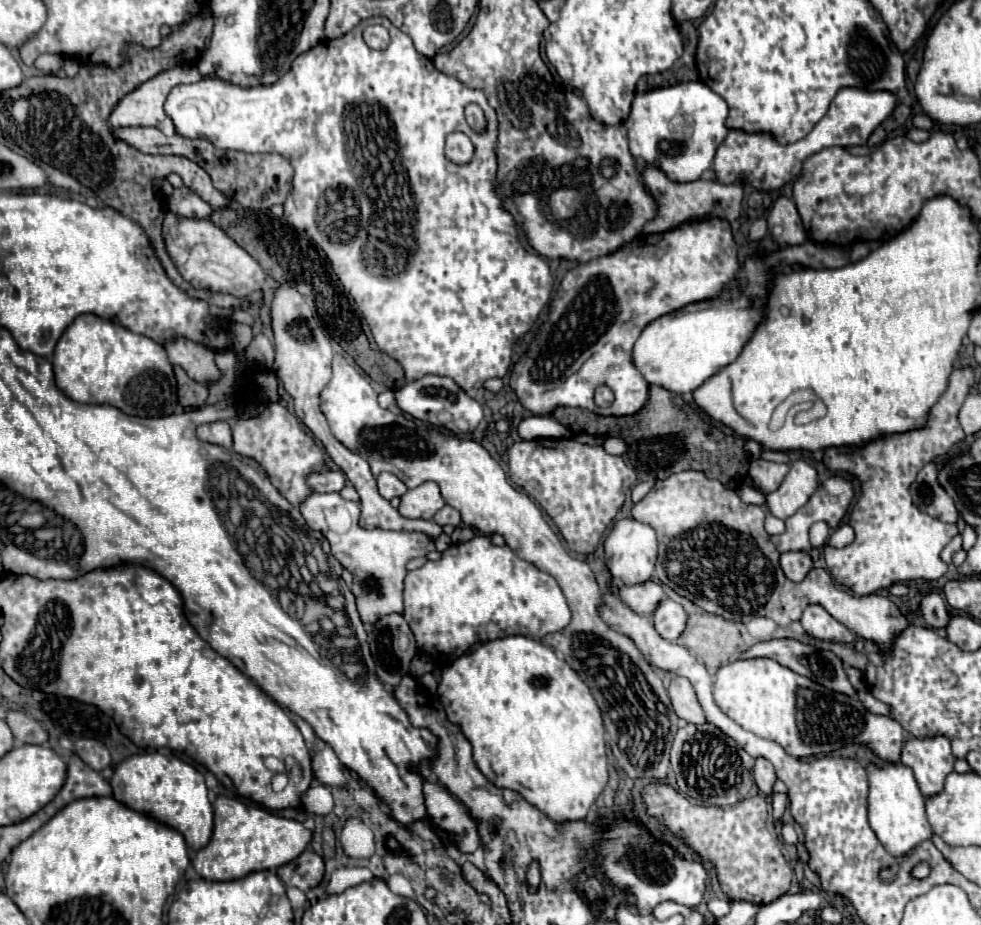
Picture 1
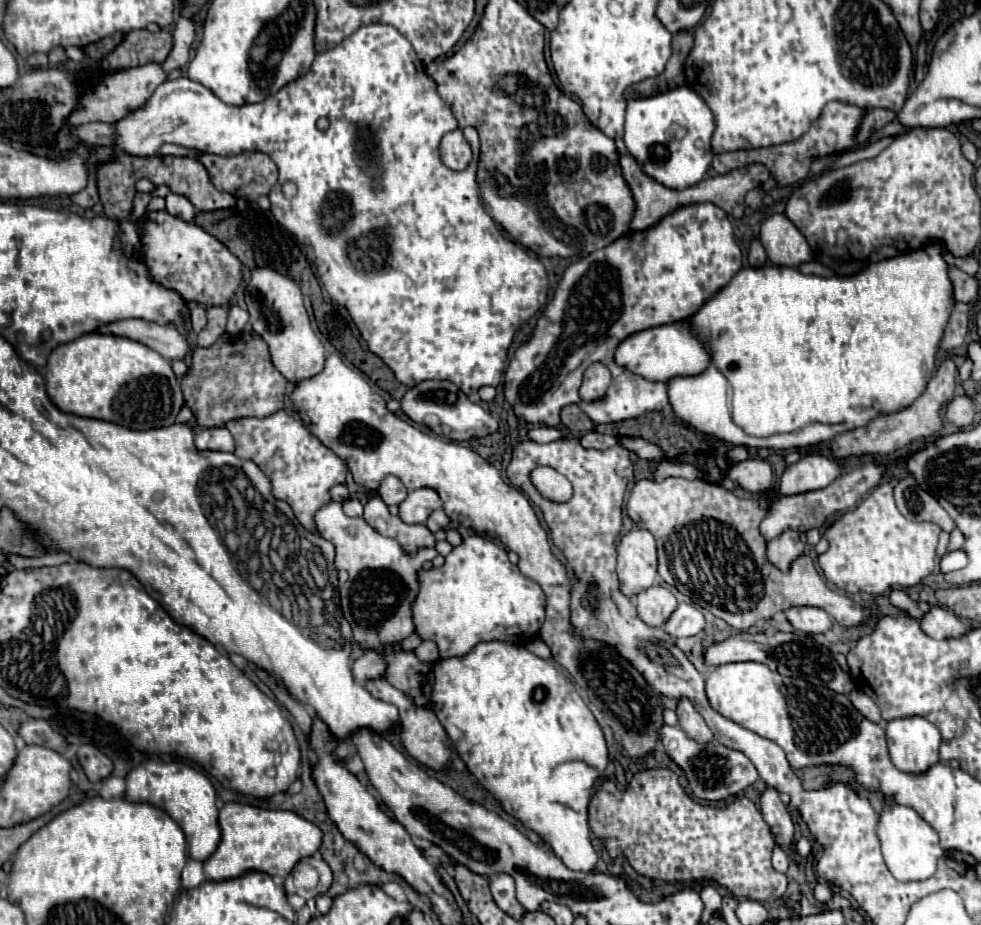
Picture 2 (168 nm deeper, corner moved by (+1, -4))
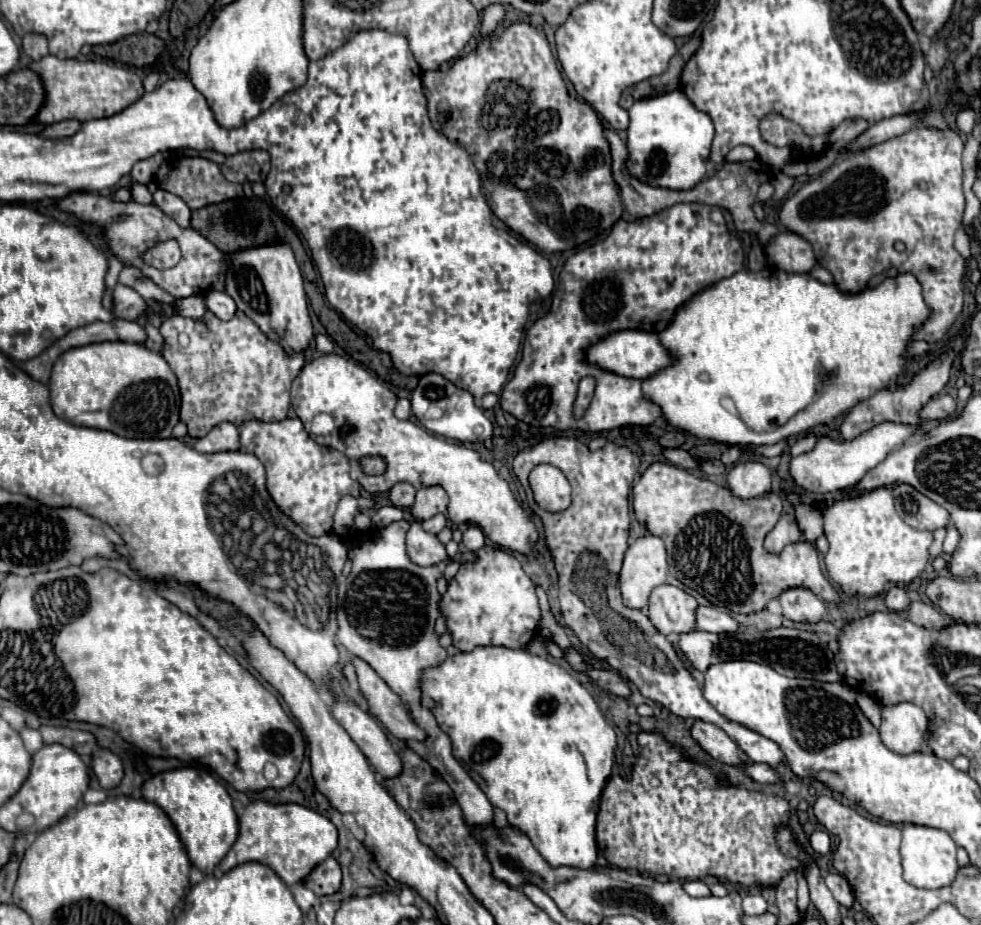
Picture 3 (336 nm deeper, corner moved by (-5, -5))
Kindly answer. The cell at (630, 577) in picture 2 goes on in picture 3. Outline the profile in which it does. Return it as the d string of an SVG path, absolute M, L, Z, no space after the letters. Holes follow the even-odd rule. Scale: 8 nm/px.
M645 535L629 545L623 569L619 573L623 605L629 609L645 609L649 595L667 579L665 545L655 535Z

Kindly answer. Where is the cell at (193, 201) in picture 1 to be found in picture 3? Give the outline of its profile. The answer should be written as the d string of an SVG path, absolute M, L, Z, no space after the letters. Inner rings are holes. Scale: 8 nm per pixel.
M157 189L153 193L153 203L171 219L175 219L175 223L179 227L189 227L189 219L191 219L191 209L183 203L183 199L179 199L177 195L169 193L169 191L163 191L163 189Z

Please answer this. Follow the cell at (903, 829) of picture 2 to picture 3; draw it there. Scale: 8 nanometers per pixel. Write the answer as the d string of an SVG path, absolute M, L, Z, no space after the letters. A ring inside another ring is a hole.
M903 825L903 841L901 841L903 879L921 889L939 889L951 885L959 869L955 851L957 845L945 831L921 827L921 825Z

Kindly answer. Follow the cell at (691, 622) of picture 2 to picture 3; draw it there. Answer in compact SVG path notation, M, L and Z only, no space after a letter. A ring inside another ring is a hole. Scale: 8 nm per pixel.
M699 607L699 611L697 611L697 629L699 631L729 633L729 631L741 631L741 623L737 619L733 619L729 613L715 611L713 607Z

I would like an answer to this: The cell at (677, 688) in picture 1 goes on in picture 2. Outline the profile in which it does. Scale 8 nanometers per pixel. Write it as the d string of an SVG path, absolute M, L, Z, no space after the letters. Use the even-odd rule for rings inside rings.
M681 698L675 712L677 712L677 718L679 718L679 726L685 730L685 734L689 738L693 738L697 742L713 740L713 734L711 734L709 726L701 718L701 714L697 714L697 710L689 702L689 698Z

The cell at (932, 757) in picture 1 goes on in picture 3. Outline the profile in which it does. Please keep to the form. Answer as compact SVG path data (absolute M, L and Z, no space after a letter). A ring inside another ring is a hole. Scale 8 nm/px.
M895 703L881 707L881 741L895 753L907 755L923 749L923 735L929 719L915 703Z

